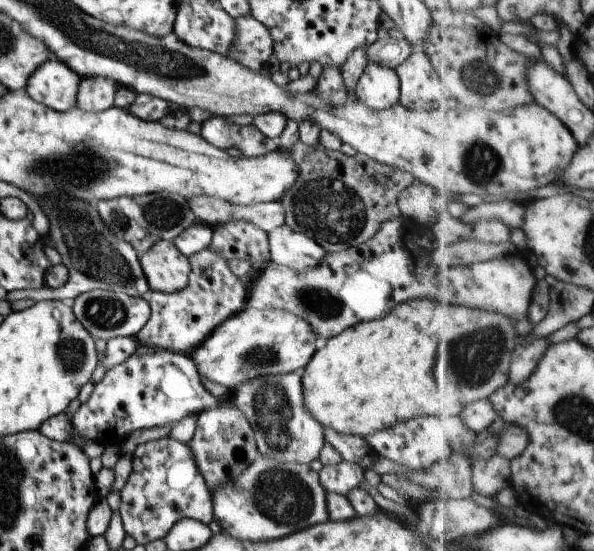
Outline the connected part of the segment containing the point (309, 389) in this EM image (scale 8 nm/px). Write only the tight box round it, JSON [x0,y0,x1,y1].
[301,298,523,438]

